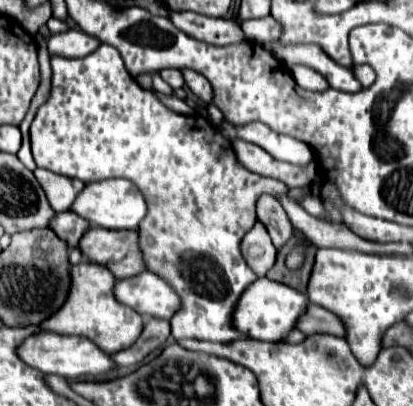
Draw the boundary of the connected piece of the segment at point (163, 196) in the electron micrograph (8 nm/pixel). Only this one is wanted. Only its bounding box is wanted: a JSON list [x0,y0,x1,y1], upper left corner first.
[31,44,287,344]

